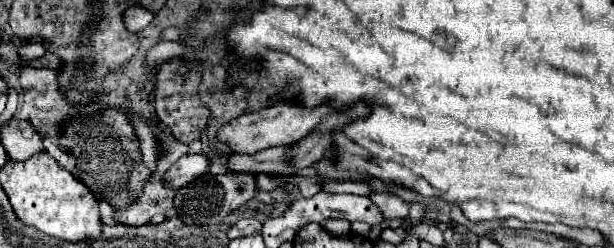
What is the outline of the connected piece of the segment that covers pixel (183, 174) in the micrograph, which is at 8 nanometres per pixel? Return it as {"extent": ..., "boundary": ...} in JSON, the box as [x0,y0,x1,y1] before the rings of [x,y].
{"extent":[161,154,209,188],"boundary":[[[185,154],[161,176],[161,182],[165,188],[181,188],[187,182],[205,174],[207,168],[209,162],[203,154]]]}

